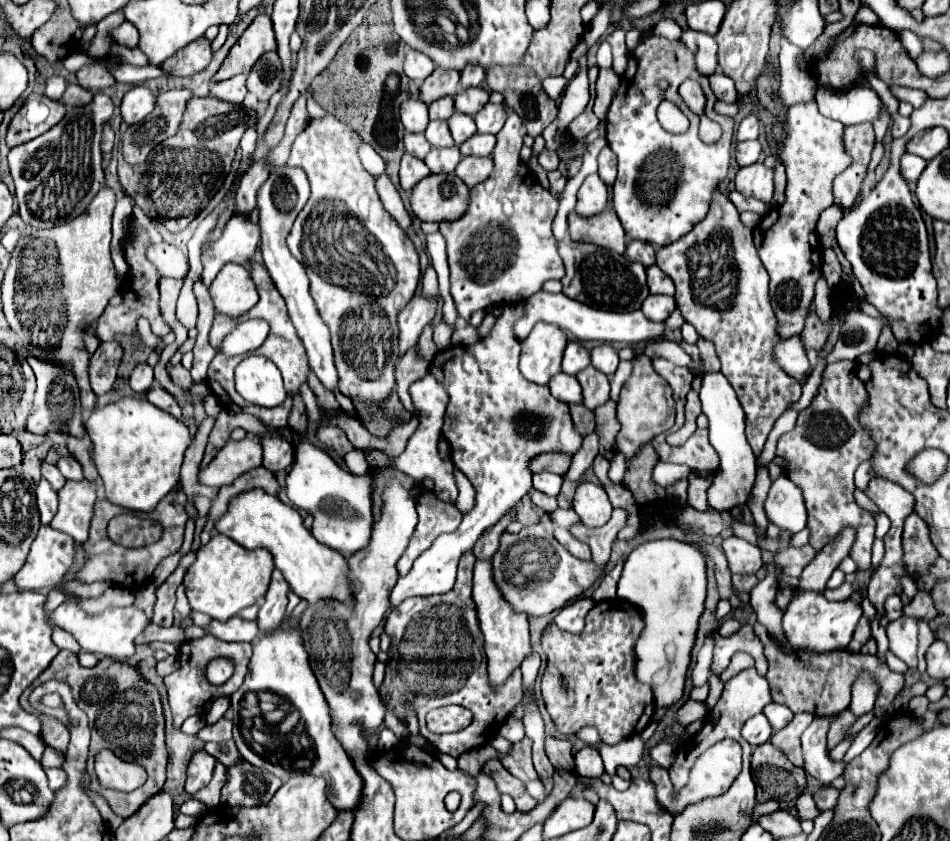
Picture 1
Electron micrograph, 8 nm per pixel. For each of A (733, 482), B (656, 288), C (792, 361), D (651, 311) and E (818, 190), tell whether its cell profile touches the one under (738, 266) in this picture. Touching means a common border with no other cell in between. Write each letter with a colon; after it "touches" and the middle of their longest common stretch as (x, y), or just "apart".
A: touches (743, 412)
B: touches (667, 276)
C: touches (783, 367)
D: touches (674, 301)
E: touches (768, 284)

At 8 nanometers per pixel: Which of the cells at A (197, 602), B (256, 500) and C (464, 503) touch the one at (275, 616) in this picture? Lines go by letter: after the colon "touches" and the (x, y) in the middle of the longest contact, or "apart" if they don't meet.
A: touches (269, 586)
B: touches (284, 577)
C: apart

